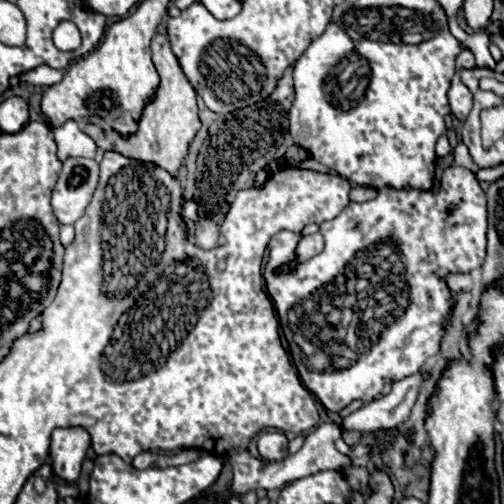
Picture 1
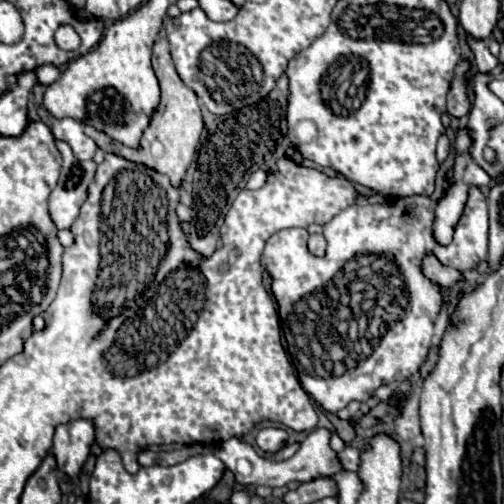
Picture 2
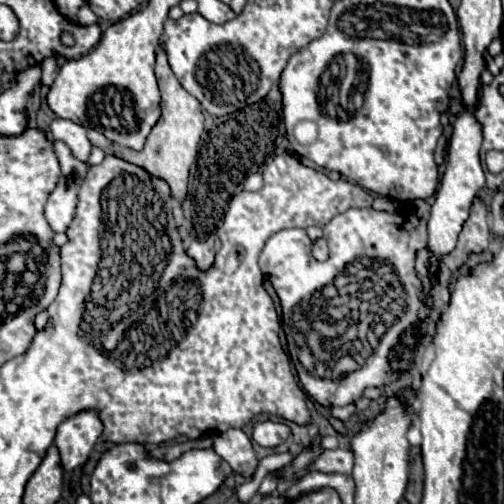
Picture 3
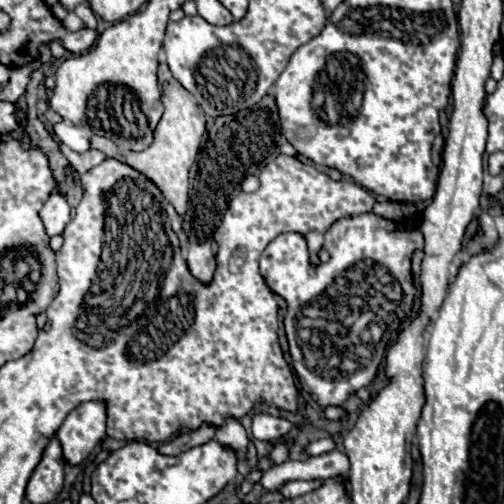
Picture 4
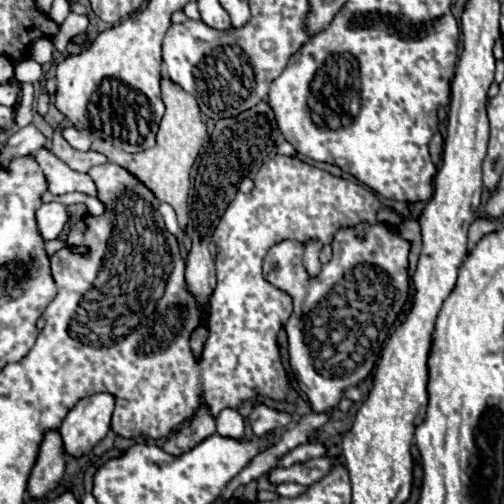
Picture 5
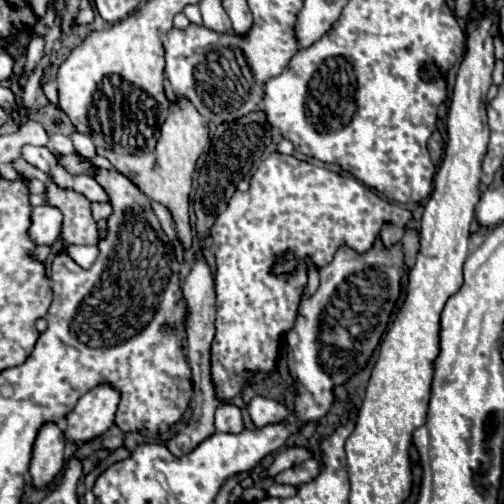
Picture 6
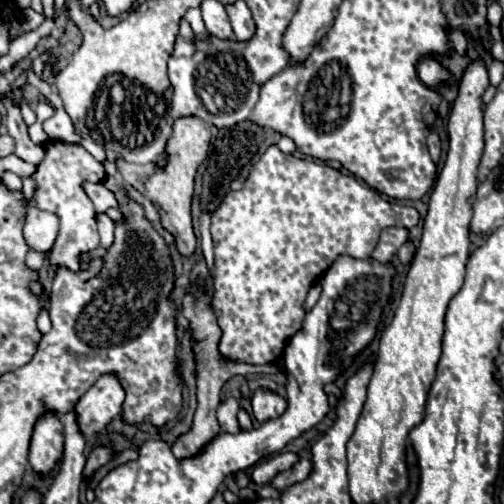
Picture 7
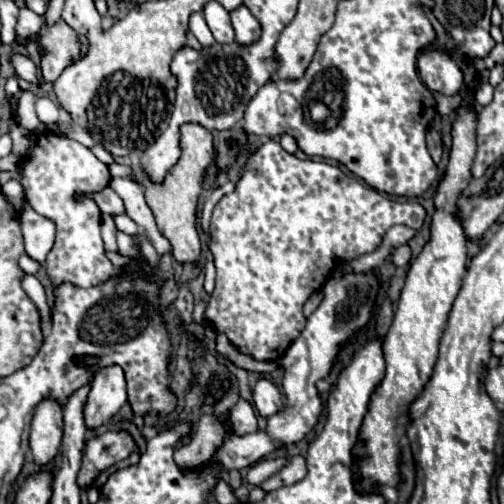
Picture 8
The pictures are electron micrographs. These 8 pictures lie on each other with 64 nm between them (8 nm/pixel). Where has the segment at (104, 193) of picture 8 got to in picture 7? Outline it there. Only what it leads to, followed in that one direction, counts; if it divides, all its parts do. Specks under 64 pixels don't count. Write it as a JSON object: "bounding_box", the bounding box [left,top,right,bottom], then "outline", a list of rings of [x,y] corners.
{"bounding_box":[82,182,116,212],"outline":[[[84,182],[82,188],[88,194],[88,198],[92,200],[96,212],[104,212],[106,208],[116,208],[116,196],[112,196],[112,192],[108,192],[108,188],[104,188],[104,186],[88,186],[88,182]]]}

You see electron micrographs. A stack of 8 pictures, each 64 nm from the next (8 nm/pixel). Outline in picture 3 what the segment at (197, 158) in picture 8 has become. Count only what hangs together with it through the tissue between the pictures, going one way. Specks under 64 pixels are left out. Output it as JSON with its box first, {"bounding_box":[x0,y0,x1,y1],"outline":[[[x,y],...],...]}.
{"bounding_box":[88,50,204,200],"outline":[[[158,50],[156,52],[156,78],[158,78],[158,86],[162,92],[162,116],[158,118],[156,126],[152,128],[152,132],[146,138],[144,150],[134,152],[130,148],[124,148],[120,144],[110,142],[104,134],[96,132],[96,130],[88,130],[88,138],[94,146],[98,146],[100,150],[104,150],[106,154],[114,154],[120,156],[126,162],[132,162],[136,166],[142,166],[144,170],[148,170],[152,176],[162,178],[170,184],[172,196],[184,200],[186,196],[186,186],[188,186],[188,170],[194,164],[196,156],[198,156],[198,142],[201,140],[204,129],[204,114],[200,110],[200,102],[182,88],[182,84],[178,82],[178,78],[174,76],[168,60],[166,60],[166,52]]]}

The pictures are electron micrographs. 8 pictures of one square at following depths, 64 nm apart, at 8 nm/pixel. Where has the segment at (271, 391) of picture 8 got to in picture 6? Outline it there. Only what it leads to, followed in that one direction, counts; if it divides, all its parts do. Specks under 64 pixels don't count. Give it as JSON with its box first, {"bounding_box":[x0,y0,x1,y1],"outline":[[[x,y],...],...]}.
{"bounding_box":[248,396,288,428],"outline":[[[262,396],[252,398],[248,412],[256,428],[264,428],[268,424],[282,424],[288,418],[288,410],[284,404],[274,402],[270,398],[262,398]]]}

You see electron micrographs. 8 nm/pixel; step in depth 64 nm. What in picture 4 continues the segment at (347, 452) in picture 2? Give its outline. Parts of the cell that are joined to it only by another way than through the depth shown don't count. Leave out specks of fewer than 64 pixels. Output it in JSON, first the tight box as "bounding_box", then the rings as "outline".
{"bounding_box":[260,450,350,490],"outline":[[[332,450],[320,456],[310,456],[304,462],[298,460],[286,460],[260,478],[260,486],[264,490],[278,490],[282,484],[290,480],[312,480],[312,478],[336,478],[336,476],[348,476],[350,460],[344,452]]]}

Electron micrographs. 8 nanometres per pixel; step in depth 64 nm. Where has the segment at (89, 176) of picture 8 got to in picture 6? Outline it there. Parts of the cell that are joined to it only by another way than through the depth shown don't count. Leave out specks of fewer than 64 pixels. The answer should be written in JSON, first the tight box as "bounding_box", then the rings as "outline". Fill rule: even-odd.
{"bounding_box":[48,156,98,244],"outline":[[[60,156],[58,160],[60,160],[60,164],[64,164],[64,166],[68,168],[68,172],[72,172],[72,174],[84,172],[84,174],[90,174],[90,176],[92,176],[92,172],[94,172],[94,166],[88,164],[88,162],[82,162],[78,156]],[[50,184],[48,186],[48,204],[60,208],[64,214],[64,224],[62,224],[64,244],[96,244],[96,240],[98,240],[96,222],[90,212],[90,202],[84,196],[80,196],[78,192],[72,192],[72,190],[60,190],[60,188],[56,188],[56,184]]]}

